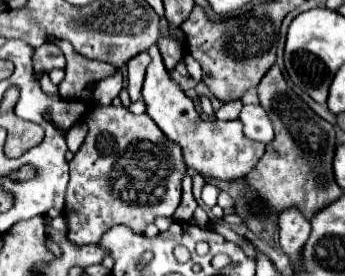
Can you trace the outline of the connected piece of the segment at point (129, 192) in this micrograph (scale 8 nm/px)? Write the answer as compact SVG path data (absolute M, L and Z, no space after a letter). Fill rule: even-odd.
M92 106L84 116L88 134L80 150L70 160L70 182L66 188L64 218L68 222L68 238L78 244L96 244L100 236L116 226L128 224L134 232L144 232L156 216L172 216L180 206L180 184L184 178L184 162L178 144L172 144L148 114L132 114L128 108Z

